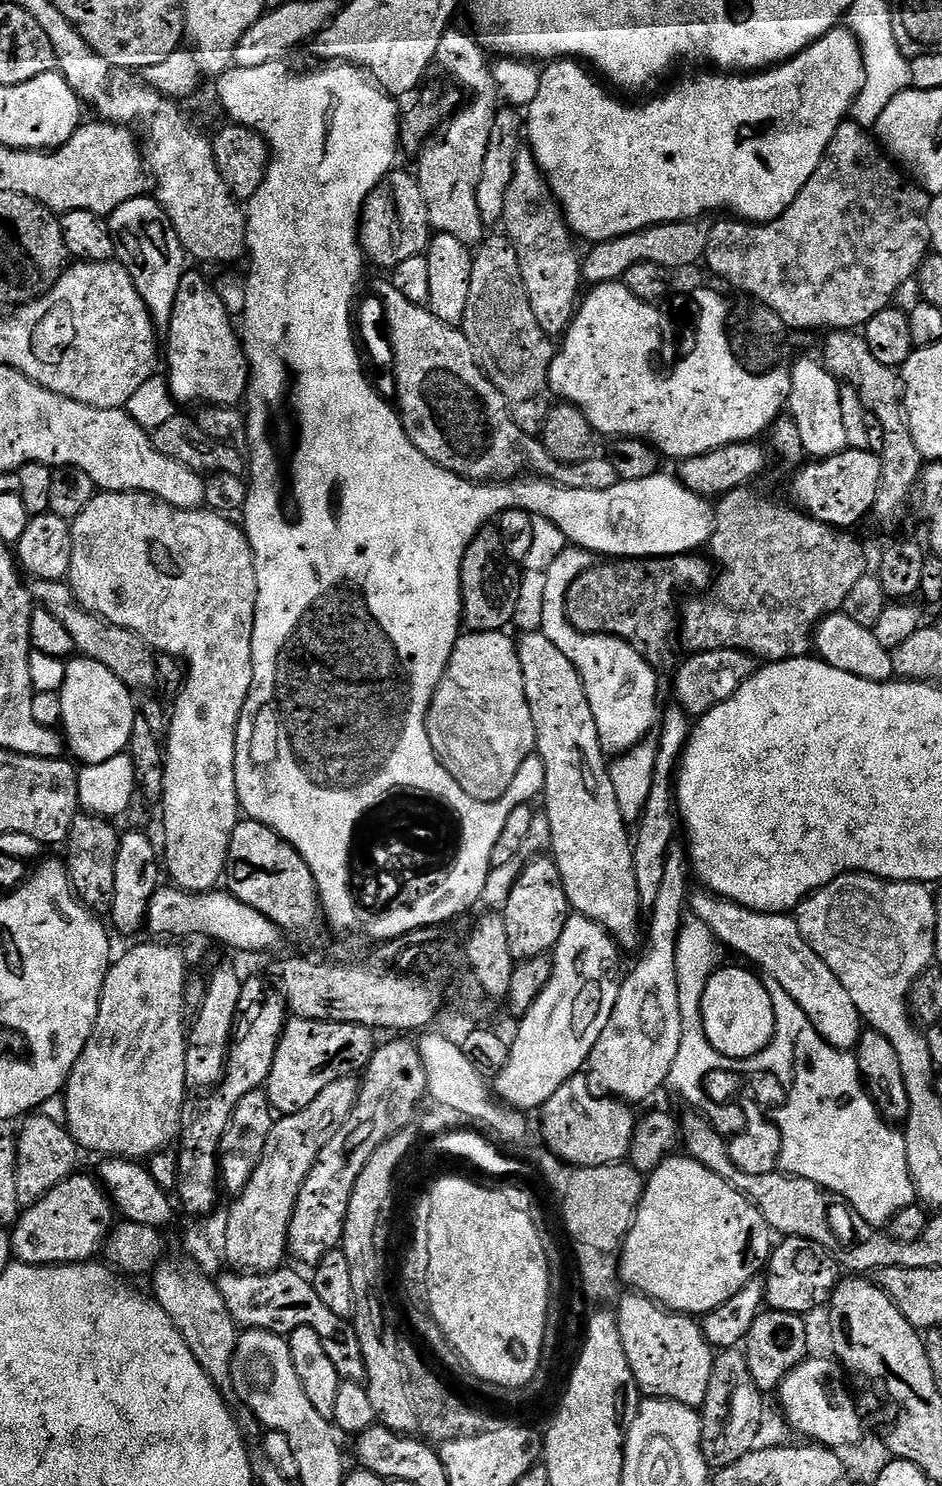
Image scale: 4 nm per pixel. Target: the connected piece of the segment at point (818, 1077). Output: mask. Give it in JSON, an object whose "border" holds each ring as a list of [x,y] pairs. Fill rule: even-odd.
{"border":[[[691,914],[681,919],[675,946],[678,1008],[681,1011],[681,1041],[677,1057],[670,1068],[667,1087],[678,1092],[695,1111],[711,1119],[720,1128],[727,1128],[732,1118],[730,1106],[746,1098],[754,1098],[755,1107],[763,1112],[782,1134],[780,1168],[789,1176],[806,1178],[827,1190],[833,1197],[841,1196],[852,1207],[851,1211],[869,1226],[884,1226],[896,1213],[913,1207],[916,1191],[908,1173],[906,1142],[903,1131],[884,1119],[876,1110],[876,1103],[868,1095],[860,1067],[851,1051],[830,1046],[814,1030],[798,1002],[783,989],[777,979],[766,978],[764,985],[774,1005],[775,1034],[761,1052],[748,1059],[730,1059],[711,1046],[706,1038],[702,1018],[702,998],[712,974],[719,969],[722,946],[701,919]]]}

